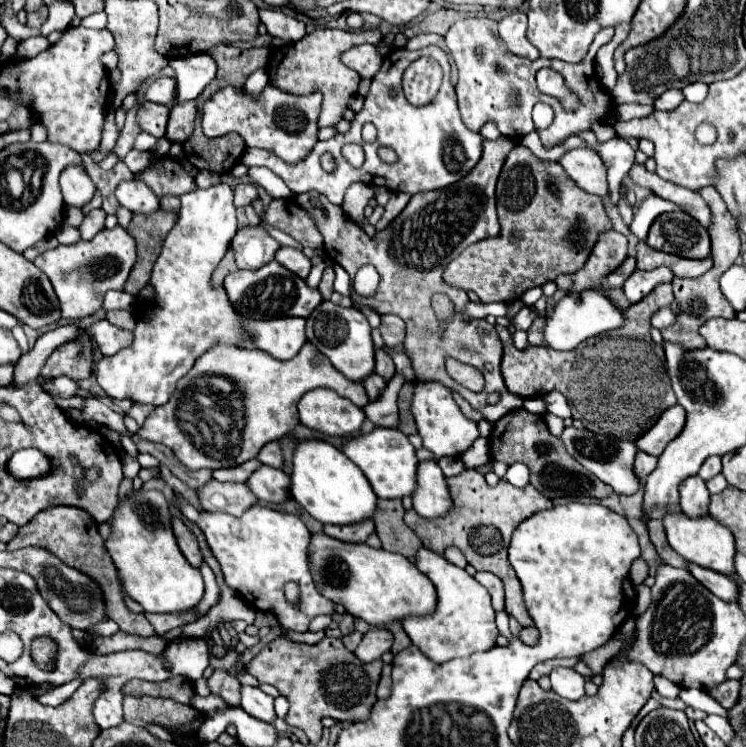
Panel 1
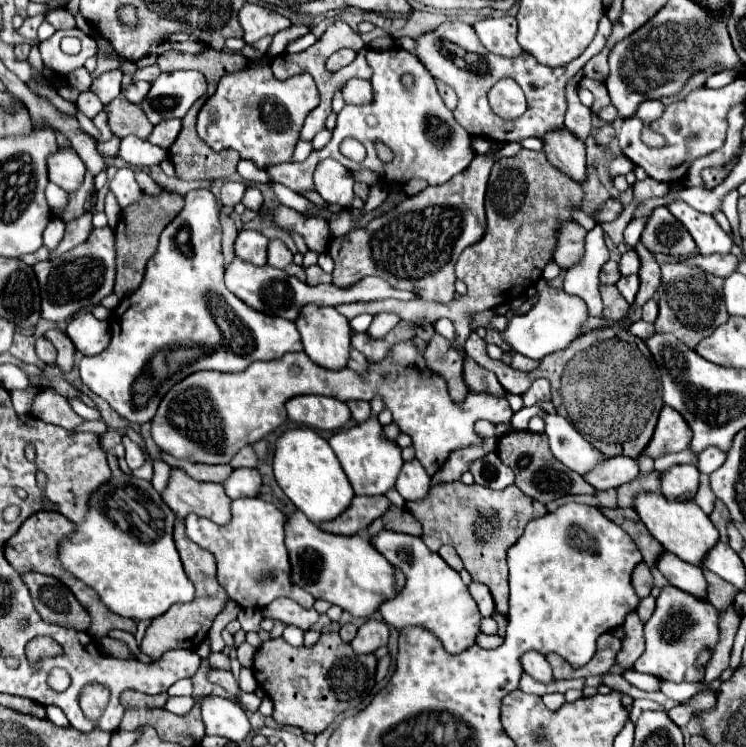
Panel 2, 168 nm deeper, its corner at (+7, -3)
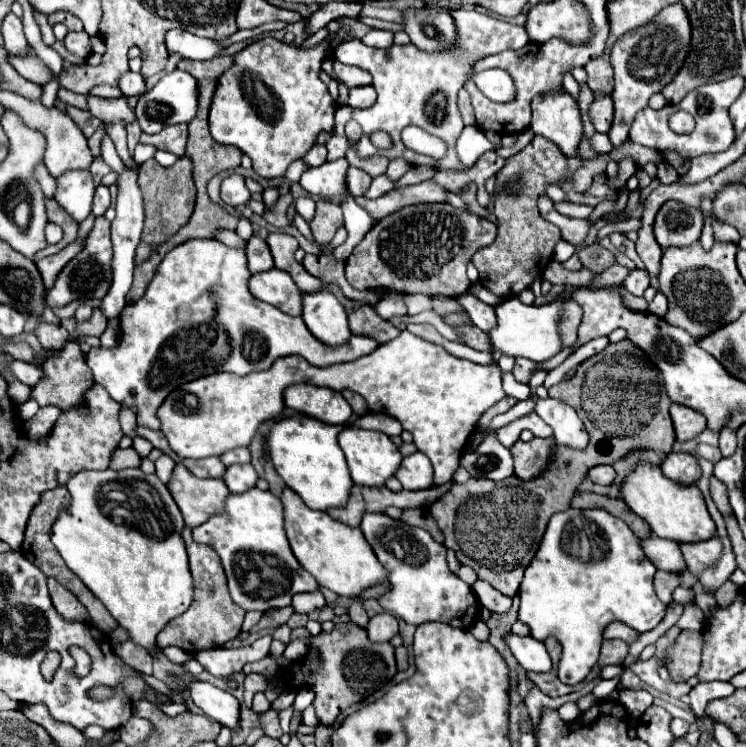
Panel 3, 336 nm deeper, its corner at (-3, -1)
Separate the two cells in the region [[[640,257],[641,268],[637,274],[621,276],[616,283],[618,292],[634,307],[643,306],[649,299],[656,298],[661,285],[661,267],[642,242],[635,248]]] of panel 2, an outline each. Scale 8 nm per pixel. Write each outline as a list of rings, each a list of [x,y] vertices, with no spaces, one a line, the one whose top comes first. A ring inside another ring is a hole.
[[[642,242],[635,248],[640,257],[641,268],[638,271],[640,276],[640,288],[634,300],[634,307],[643,306],[649,299],[656,298],[658,288],[661,285],[661,267],[652,254]]]
[[[638,274],[621,276],[616,283],[616,288],[626,302],[632,305],[640,288],[640,276]]]

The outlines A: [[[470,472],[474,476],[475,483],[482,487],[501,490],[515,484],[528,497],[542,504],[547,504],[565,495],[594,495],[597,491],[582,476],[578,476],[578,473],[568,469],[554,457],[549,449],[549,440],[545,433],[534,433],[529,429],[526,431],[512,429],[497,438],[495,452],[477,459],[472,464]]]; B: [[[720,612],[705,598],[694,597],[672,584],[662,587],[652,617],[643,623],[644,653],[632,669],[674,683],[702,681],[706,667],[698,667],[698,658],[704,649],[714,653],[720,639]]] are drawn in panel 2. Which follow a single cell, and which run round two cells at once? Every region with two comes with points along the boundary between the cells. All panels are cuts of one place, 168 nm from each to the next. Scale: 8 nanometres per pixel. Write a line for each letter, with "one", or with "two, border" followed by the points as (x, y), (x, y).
A: two, border (494, 453), (513, 471), (514, 483)
B: one

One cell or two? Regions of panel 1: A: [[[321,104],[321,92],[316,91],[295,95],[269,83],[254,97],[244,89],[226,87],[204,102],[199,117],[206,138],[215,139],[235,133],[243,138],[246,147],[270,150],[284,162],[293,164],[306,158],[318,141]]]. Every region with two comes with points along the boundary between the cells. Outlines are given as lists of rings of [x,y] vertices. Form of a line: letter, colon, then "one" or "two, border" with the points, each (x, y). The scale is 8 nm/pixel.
A: one

